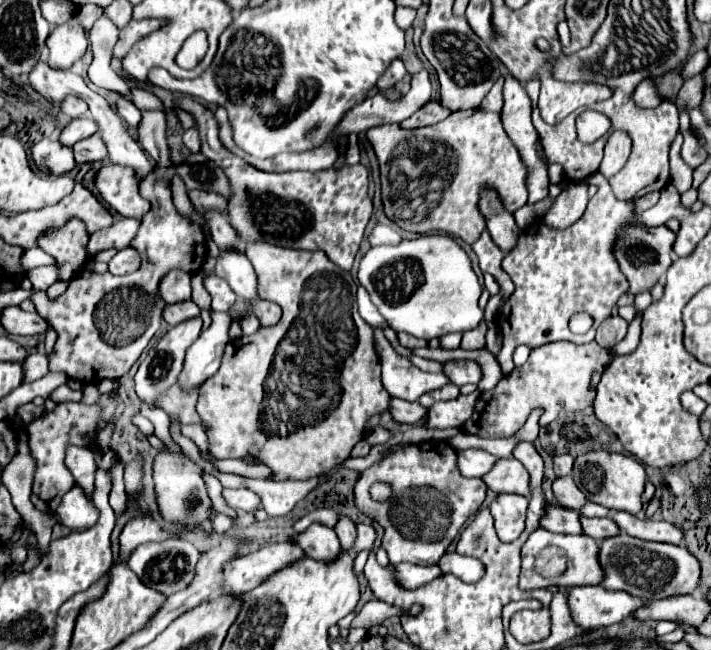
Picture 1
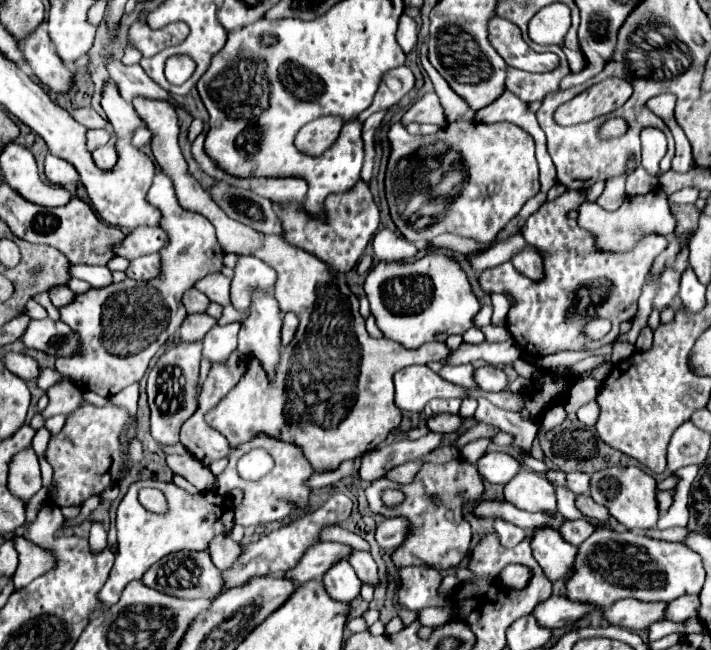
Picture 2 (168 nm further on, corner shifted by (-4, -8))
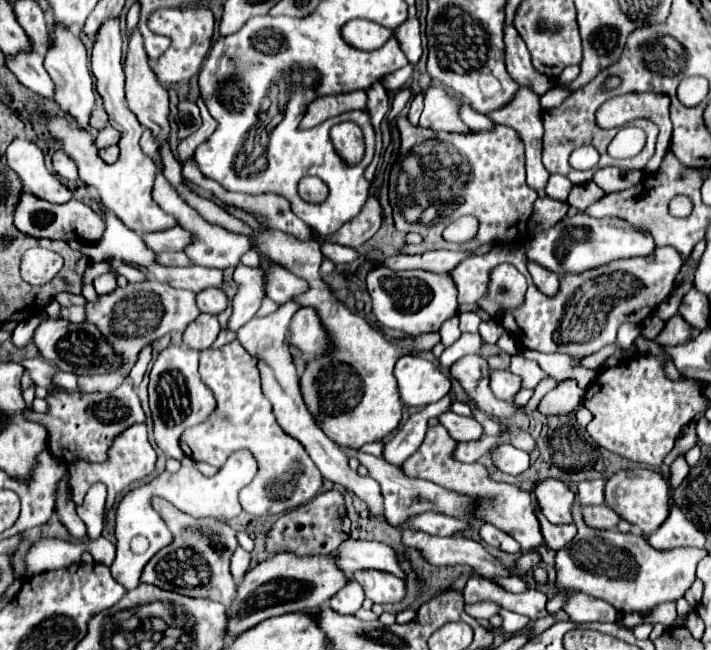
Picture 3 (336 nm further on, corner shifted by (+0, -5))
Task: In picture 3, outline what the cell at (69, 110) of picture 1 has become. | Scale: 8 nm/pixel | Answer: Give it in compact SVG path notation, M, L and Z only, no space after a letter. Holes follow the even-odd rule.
M94 107L92 115L90 115L90 127L94 127L94 129L102 129L106 123L108 123L108 117L106 117L104 109L102 109L102 107Z

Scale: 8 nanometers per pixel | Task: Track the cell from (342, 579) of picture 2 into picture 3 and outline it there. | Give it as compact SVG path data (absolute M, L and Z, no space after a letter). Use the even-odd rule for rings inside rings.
M346 575L348 581L344 585L344 589L340 589L340 593L336 593L332 599L330 599L330 607L336 611L336 613L342 613L342 615L348 615L348 613L356 613L364 601L364 591L360 589L358 581L352 577L352 575Z

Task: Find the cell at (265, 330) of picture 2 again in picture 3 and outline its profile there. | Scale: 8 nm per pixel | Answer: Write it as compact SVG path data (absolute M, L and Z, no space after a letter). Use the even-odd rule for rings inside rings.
M288 301L288 303L280 305L278 311L274 311L272 315L252 317L252 321L248 321L246 325L242 325L238 329L238 341L242 343L242 347L248 353L252 353L252 357L258 359L258 369L260 369L260 377L262 377L262 393L272 403L272 411L274 411L278 425L290 437L298 439L308 449L308 455L312 457L312 461L316 463L316 467L320 469L324 479L330 479L330 481L340 483L346 489L354 491L360 499L364 499L368 503L368 507L374 515L380 515L384 511L382 497L380 497L380 485L372 477L362 477L348 467L346 453L320 431L320 427L316 425L316 421L312 419L312 415L308 413L308 409L304 405L304 399L302 399L302 393L298 387L296 365L292 361L292 351L284 343L284 335L288 331L288 321L292 319L292 313L296 313L296 309L298 309L298 305L294 305L293 301Z

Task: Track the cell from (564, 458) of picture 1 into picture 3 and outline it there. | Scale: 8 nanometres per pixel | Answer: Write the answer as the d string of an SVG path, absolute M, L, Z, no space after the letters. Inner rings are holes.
M592 479L578 483L578 497L582 505L602 505L604 503L604 481Z

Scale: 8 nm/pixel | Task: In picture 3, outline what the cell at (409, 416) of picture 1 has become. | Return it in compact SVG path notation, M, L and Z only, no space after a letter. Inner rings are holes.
M446 411L438 417L438 421L442 427L448 429L448 433L452 433L456 441L472 441L482 435L482 425L474 417L462 417L452 411Z

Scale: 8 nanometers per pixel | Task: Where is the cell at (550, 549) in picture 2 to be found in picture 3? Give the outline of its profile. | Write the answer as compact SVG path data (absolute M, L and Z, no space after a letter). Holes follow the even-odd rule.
M442 425L430 427L420 449L410 459L404 461L402 471L412 475L412 477L418 477L418 479L428 479L428 481L442 485L446 489L452 489L452 491L480 497L480 503L478 503L478 509L474 515L474 525L476 527L482 523L498 525L498 529L506 531L508 535L512 535L522 545L522 551L532 551L532 549L538 549L540 545L544 545L544 537L540 531L538 517L534 513L534 503L532 503L530 493L520 491L514 485L492 481L488 471L480 463L466 465L466 463L454 461L450 457L454 449L456 449L456 441L448 435L448 431Z

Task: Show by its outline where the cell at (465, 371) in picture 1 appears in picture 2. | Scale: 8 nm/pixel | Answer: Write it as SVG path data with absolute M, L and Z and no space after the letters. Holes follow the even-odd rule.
M490 364L476 370L476 382L486 392L502 392L508 388L506 372L502 368L496 368Z

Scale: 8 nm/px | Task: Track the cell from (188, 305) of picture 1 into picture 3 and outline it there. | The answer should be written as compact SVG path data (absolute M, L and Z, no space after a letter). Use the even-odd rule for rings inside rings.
M200 313L184 331L182 339L184 339L184 345L192 347L192 349L198 349L198 351L204 351L208 349L218 333L220 333L220 323L216 319L216 315L210 315L210 313Z

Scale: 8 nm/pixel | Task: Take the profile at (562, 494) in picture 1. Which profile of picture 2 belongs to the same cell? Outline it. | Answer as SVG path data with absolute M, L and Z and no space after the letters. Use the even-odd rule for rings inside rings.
M578 496L578 498L576 498L576 508L578 508L584 516L596 518L596 520L600 520L600 522L608 522L608 518L610 518L608 508L596 504L590 496Z

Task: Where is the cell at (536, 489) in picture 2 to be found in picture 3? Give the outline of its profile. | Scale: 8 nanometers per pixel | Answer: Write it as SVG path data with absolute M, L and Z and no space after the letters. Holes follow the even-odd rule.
M542 479L534 485L532 495L538 501L540 513L550 523L572 523L570 505L574 495L568 491L568 487L558 479Z

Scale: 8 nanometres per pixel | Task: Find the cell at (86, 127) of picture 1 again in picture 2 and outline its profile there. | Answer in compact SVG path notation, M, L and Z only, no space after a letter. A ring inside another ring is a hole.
M88 130L86 138L88 138L88 148L96 150L96 148L108 144L110 138L112 138L112 134L110 134L110 130Z

